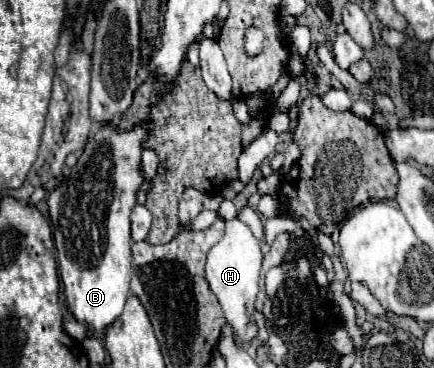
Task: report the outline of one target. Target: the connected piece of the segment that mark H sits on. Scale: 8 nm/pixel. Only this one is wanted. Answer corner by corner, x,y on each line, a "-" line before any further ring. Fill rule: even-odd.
238,219
224,221
226,233
224,237
210,249
208,261
206,261
206,279
210,283
210,289
218,297
226,323
232,327
236,347
246,349
252,339
258,335
258,325
252,321
254,303
258,295
258,279
260,279
260,265
262,265
262,251
260,241
252,235
248,225
244,225

